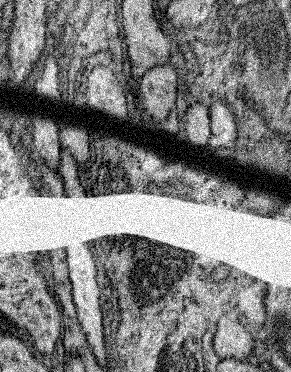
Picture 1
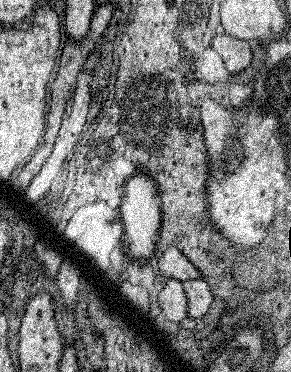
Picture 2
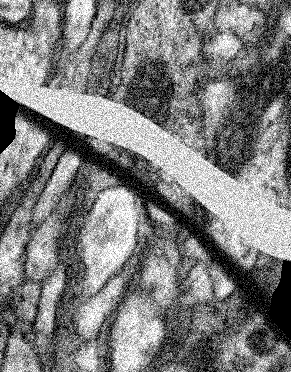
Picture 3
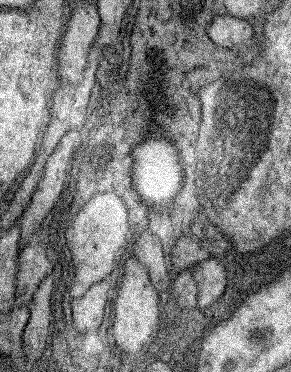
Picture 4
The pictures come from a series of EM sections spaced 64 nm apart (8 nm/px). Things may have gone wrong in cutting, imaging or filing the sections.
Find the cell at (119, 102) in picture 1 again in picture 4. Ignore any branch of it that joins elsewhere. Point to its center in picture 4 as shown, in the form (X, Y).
(87, 314)

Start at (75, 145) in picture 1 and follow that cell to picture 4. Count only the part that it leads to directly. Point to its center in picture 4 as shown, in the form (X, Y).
(34, 267)

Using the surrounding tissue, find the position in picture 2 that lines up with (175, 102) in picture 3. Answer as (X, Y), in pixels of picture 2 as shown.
(168, 114)

